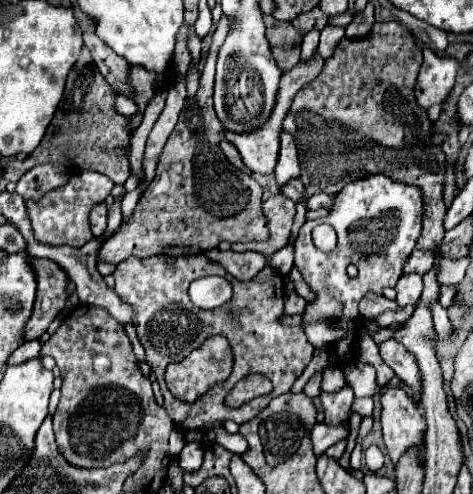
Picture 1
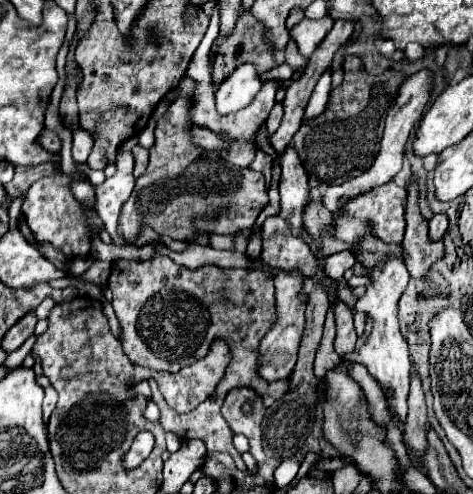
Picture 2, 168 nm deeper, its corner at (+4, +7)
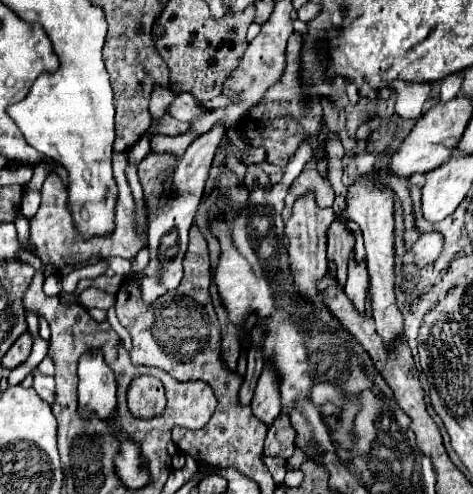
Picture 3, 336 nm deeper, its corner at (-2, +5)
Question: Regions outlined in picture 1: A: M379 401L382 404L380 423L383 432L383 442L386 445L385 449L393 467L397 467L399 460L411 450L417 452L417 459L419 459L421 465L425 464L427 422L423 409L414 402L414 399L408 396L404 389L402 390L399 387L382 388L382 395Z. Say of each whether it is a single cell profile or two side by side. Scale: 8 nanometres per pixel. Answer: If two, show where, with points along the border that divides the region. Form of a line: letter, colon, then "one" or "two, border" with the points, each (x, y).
A: one

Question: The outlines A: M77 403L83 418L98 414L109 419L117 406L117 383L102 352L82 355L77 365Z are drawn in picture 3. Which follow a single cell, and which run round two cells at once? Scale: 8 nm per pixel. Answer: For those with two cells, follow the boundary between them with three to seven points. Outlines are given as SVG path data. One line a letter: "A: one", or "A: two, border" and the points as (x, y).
A: one

